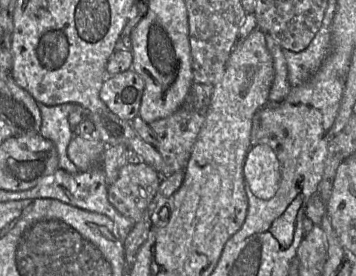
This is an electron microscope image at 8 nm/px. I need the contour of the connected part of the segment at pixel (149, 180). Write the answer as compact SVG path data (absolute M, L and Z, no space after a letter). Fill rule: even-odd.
M128 163L120 169L117 180L108 186L108 201L123 216L134 223L140 222L148 205L155 197L161 181L162 176L148 164Z

